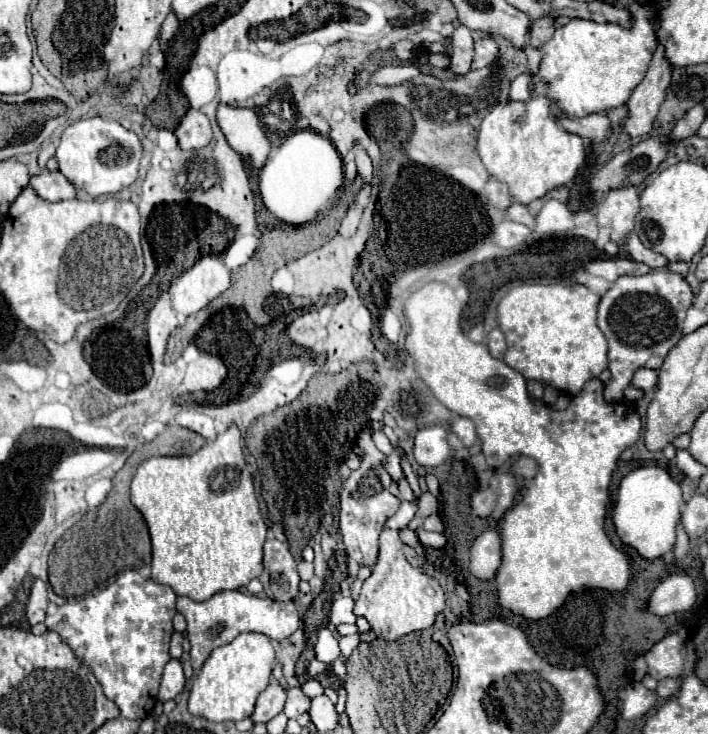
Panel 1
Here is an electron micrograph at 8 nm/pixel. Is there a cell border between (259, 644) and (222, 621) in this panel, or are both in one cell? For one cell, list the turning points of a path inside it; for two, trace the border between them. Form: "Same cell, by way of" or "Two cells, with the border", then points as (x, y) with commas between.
Two cells, with the border (194, 674), (197, 674), (203, 668), (213, 649), (231, 643), (241, 633), (262, 633), (271, 640)

